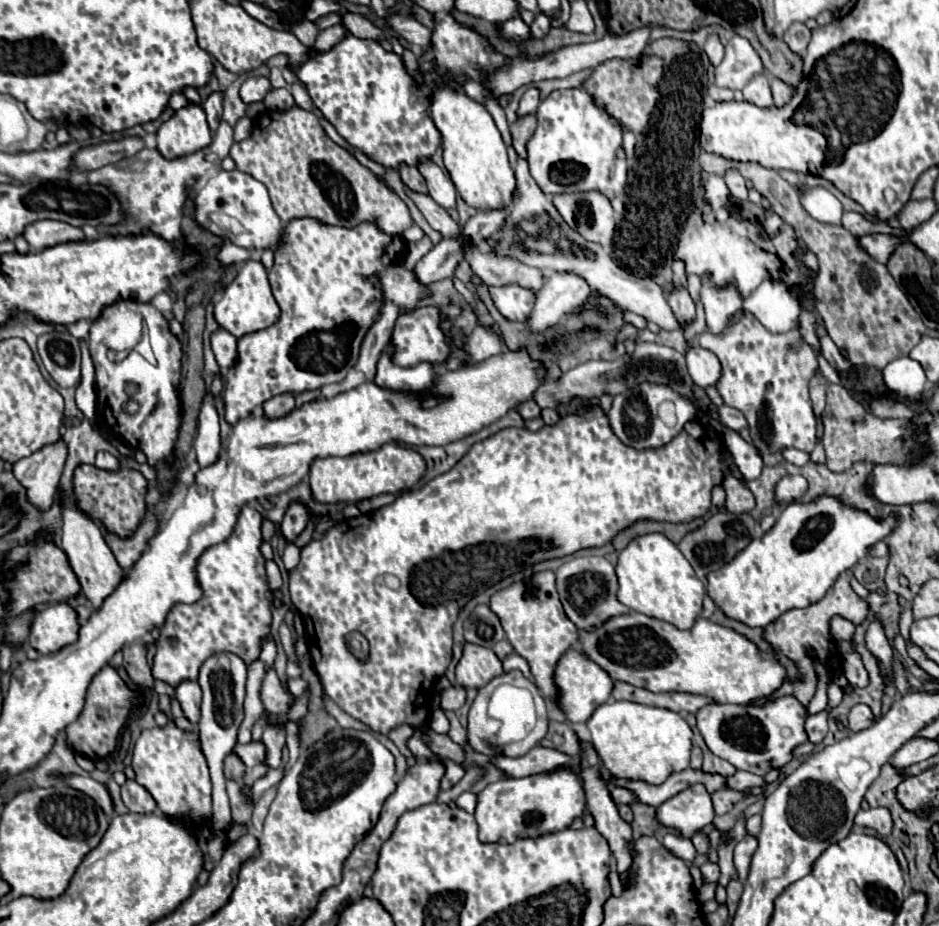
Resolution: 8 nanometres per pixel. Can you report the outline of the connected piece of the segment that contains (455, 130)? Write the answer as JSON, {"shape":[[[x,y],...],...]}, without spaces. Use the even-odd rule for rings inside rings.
{"shape":[[[438,84],[432,88],[430,118],[442,134],[444,166],[448,168],[460,196],[478,210],[508,208],[516,178],[508,164],[502,136],[488,110],[480,102],[468,98],[462,90],[454,90],[448,84]]]}

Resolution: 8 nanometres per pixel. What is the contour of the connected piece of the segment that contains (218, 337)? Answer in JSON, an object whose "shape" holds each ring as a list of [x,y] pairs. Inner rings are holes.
{"shape":[[[216,330],[212,334],[212,352],[218,358],[218,366],[222,370],[230,370],[238,360],[238,340],[226,330]]]}

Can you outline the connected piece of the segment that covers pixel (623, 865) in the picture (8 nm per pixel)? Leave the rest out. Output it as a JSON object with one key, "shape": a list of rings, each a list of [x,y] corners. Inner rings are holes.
{"shape":[[[584,742],[584,754],[582,754],[582,766],[580,766],[580,778],[584,780],[584,790],[586,790],[586,802],[588,802],[588,810],[592,812],[594,820],[596,820],[596,828],[600,830],[600,834],[608,840],[610,844],[610,850],[616,858],[616,864],[618,864],[618,874],[622,878],[622,884],[628,886],[628,876],[630,876],[630,868],[632,868],[632,860],[636,856],[636,848],[634,848],[634,838],[632,838],[632,828],[618,816],[618,810],[616,810],[616,804],[612,802],[610,798],[610,792],[608,792],[608,786],[602,778],[602,762],[600,758],[596,756],[594,748]]]}

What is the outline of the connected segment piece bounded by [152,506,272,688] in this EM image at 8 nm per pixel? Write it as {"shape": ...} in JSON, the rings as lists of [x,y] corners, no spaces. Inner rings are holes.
{"shape":[[[244,506],[232,536],[226,542],[210,546],[198,562],[196,574],[204,590],[204,598],[194,604],[174,606],[168,614],[168,626],[156,642],[152,676],[170,686],[178,686],[184,678],[196,680],[206,658],[218,652],[234,652],[246,664],[258,658],[260,642],[270,634],[270,600],[272,592],[266,584],[266,560],[260,554],[262,544],[262,514]],[[174,638],[174,642],[168,642]]]}

